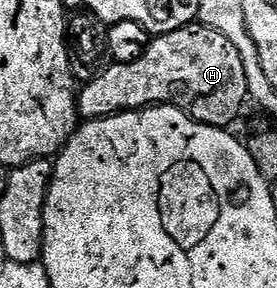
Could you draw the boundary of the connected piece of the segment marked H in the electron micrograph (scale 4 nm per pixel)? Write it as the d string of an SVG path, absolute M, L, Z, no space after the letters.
M201 22L189 24L180 30L172 30L163 36L154 36L144 54L136 58L136 62L111 63L109 67L99 76L92 77L83 88L81 85L77 93L78 110L86 120L103 120L115 112L136 112L140 108L169 106L182 109L187 116L199 120L202 124L229 129L230 123L241 114L242 107L248 104L250 91L240 50L236 50L236 46L232 46L232 42L224 38L224 34Z

